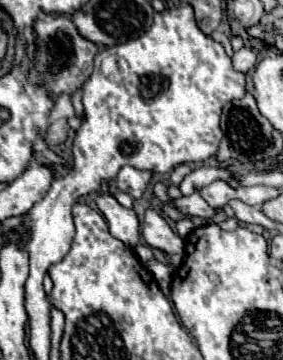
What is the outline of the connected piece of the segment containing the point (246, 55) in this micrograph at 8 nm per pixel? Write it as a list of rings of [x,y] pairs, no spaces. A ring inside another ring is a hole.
[[[241,47],[239,51],[233,53],[233,67],[237,71],[247,73],[251,67],[255,67],[255,63],[257,63],[257,55],[249,47]]]

